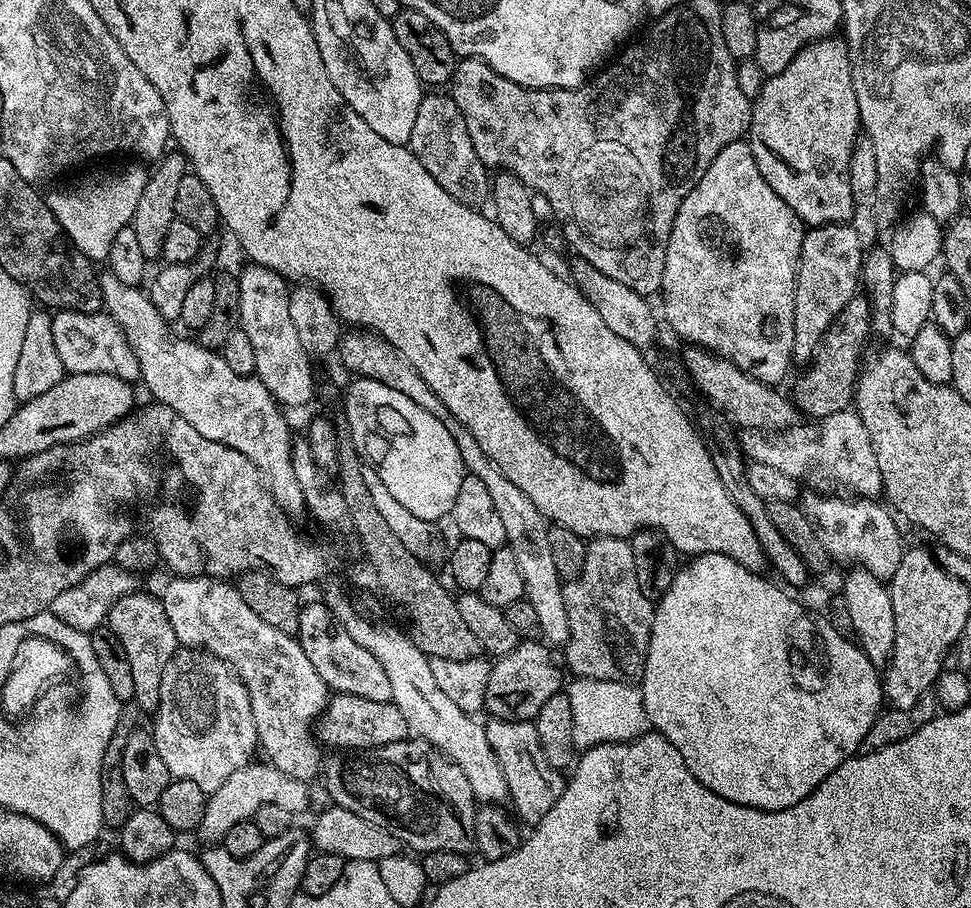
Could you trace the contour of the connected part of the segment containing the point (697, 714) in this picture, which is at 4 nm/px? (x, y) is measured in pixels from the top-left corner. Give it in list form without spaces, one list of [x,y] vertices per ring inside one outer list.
[[[717,552],[691,557],[687,563],[685,568],[683,565],[677,571],[670,590],[666,590],[652,614],[652,633],[646,654],[644,679],[639,685],[640,693],[644,695],[648,723],[675,746],[678,754],[682,754],[686,770],[690,770],[690,774],[694,774],[694,778],[698,778],[706,790],[714,790],[714,794],[730,802],[763,812],[793,808],[802,802],[802,798],[810,795],[831,772],[838,770],[843,760],[848,760],[861,751],[866,730],[874,726],[886,704],[881,673],[870,662],[870,658],[866,658],[859,644],[834,630],[834,626],[825,620],[813,616],[798,603],[795,595],[787,596],[779,583],[771,584],[764,574],[751,572],[745,564],[734,562],[734,558]]]

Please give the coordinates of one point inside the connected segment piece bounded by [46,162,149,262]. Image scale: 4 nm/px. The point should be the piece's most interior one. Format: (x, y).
(91, 212)

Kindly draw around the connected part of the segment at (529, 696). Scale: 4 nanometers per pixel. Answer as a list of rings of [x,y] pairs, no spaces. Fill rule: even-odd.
[[[524,640],[523,642],[517,643],[516,648],[514,650],[510,650],[510,654],[506,654],[505,656],[499,657],[492,664],[492,669],[490,670],[490,682],[486,682],[486,698],[484,699],[484,712],[487,713],[489,717],[495,718],[497,720],[530,720],[535,721],[536,715],[538,714],[538,710],[542,710],[542,706],[546,703],[550,698],[554,698],[554,694],[558,694],[562,691],[562,685],[560,685],[560,668],[561,665],[558,663],[556,665],[556,660],[551,656],[549,645],[544,642],[537,642],[535,640]]]

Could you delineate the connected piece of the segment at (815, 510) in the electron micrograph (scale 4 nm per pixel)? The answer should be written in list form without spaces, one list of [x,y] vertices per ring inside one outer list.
[[[808,494],[802,500],[806,518],[814,526],[818,542],[826,546],[826,554],[831,556],[833,561],[840,563],[841,560],[842,563],[848,564],[847,566],[865,568],[883,582],[891,581],[898,570],[898,562],[902,562],[906,551],[905,545],[900,545],[900,532],[896,529],[897,517],[875,499],[843,500],[840,496],[832,495]]]

